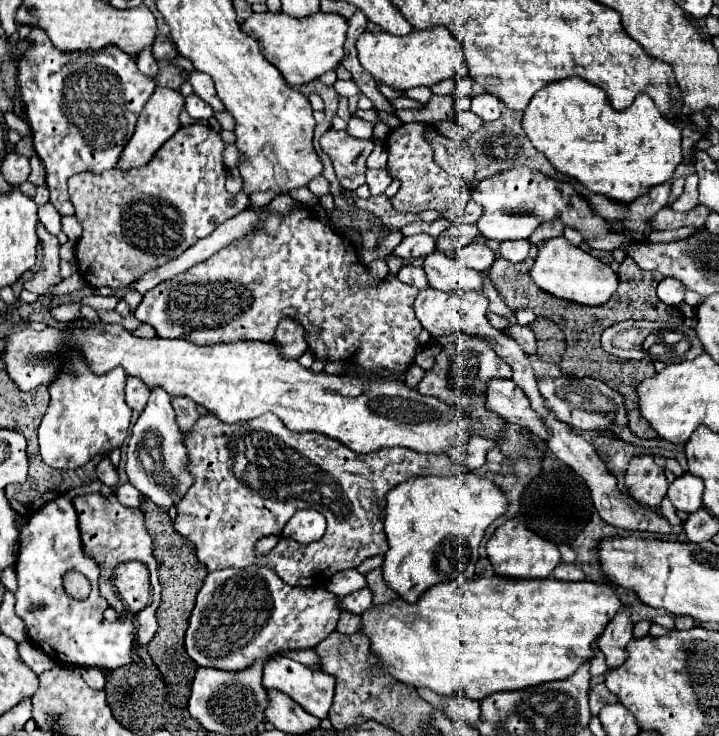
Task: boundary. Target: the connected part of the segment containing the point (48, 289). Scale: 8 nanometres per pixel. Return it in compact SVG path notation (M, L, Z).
M38 225L38 239L42 241L44 247L44 259L40 265L40 271L34 275L32 281L26 281L24 287L40 297L52 297L52 287L56 287L58 283L62 283L60 277L60 259L58 259L58 239L54 235L50 235L44 225Z

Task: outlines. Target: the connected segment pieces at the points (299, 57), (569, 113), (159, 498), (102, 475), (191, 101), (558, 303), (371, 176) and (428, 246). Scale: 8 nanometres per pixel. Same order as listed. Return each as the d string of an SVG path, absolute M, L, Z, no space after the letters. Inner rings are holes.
M266 11L252 13L240 27L244 33L252 35L258 41L262 55L282 73L284 81L290 87L304 85L322 73L336 69L344 57L342 43L346 41L346 21L340 15L318 11L308 19L292 19L284 13L274 15Z
M564 79L560 83L550 83L548 87L542 87L524 109L522 125L532 145L562 175L576 179L590 193L604 195L606 199L616 203L628 205L634 199L646 195L654 185L670 181L682 161L682 131L660 115L658 107L648 95L638 95L628 111L614 111L612 107L608 107L604 91L600 91L600 87L584 83L584 79Z
M152 391L150 401L138 421L132 427L132 437L128 443L128 463L126 473L130 483L154 501L162 509L174 507L190 489L194 475L188 471L188 453L182 439L182 431L176 423L176 415L170 403L170 395L166 391Z
M104 457L100 461L100 465L96 467L96 473L98 473L98 479L104 485L108 485L108 487L112 487L112 485L118 483L118 473L116 473L116 469L114 469L114 465L112 465L112 461L108 457Z
M196 95L186 97L184 109L186 109L188 115L190 115L192 119L196 119L196 121L208 121L208 119L214 115L212 107L208 107L208 103L204 103L204 101L202 101L200 97L196 97Z
M496 257L494 265L490 267L488 273L490 273L492 285L496 287L496 291L504 299L504 303L512 311L532 309L538 317L546 317L546 319L554 321L562 329L562 333L566 335L566 353L560 361L560 369L570 377L592 377L592 379L604 381L608 387L618 391L624 397L624 405L626 405L628 419L630 419L630 431L634 435L638 435L640 439L656 439L656 433L650 431L650 425L644 421L644 417L638 413L638 407L636 407L636 383L656 375L652 361L650 359L642 359L642 361L616 359L616 357L604 353L604 349L600 347L600 335L606 327L614 325L616 321L626 321L626 319L680 323L680 311L674 307L664 307L664 303L660 303L660 299L656 295L658 283L652 283L652 279L642 277L642 275L636 275L634 281L624 279L624 269L632 271L636 267L634 261L628 257L620 263L620 269L618 269L620 285L618 285L616 293L610 297L610 301L606 301L604 305L598 305L598 307L568 303L566 299L556 299L552 295L546 295L546 291L540 291L540 287L536 287L536 283L532 283L532 279L528 275L532 263L534 263L532 257L524 259L520 263L508 263L506 259Z
M368 169L366 171L366 185L370 187L370 195L382 195L388 185L392 183L392 177L386 169Z
M412 235L412 237L404 237L402 243L390 253L390 257L400 257L404 261L416 259L416 257L426 257L430 253L434 253L434 237L430 235Z

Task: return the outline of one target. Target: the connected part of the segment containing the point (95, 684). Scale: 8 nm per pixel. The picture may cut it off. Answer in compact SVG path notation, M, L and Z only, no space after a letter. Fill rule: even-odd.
M82 667L82 679L92 687L92 689L102 689L104 687L104 673L96 667Z

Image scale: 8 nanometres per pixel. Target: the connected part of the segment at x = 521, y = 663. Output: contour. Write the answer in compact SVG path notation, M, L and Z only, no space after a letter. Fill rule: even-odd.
M476 577L476 579L452 579L452 583L440 583L432 589L428 589L422 599L418 603L402 603L402 599L396 599L388 605L380 607L372 607L362 615L362 633L368 635L372 639L372 653L378 655L378 671L390 673L392 677L400 679L402 683L408 683L412 687L428 687L440 695L454 695L454 693L462 693L468 695L474 701L482 701L484 697L498 693L498 691L516 691L516 689L526 689L532 685L540 685L540 683L548 683L548 681L560 681L560 679L568 679L574 675L574 671L586 663L594 659L594 641L602 635L602 631L606 629L606 625L614 619L614 615L620 611L622 603L618 599L618 595L608 587L608 585L600 585L594 581L578 581L578 583L564 583L558 579L500 579L500 577Z

